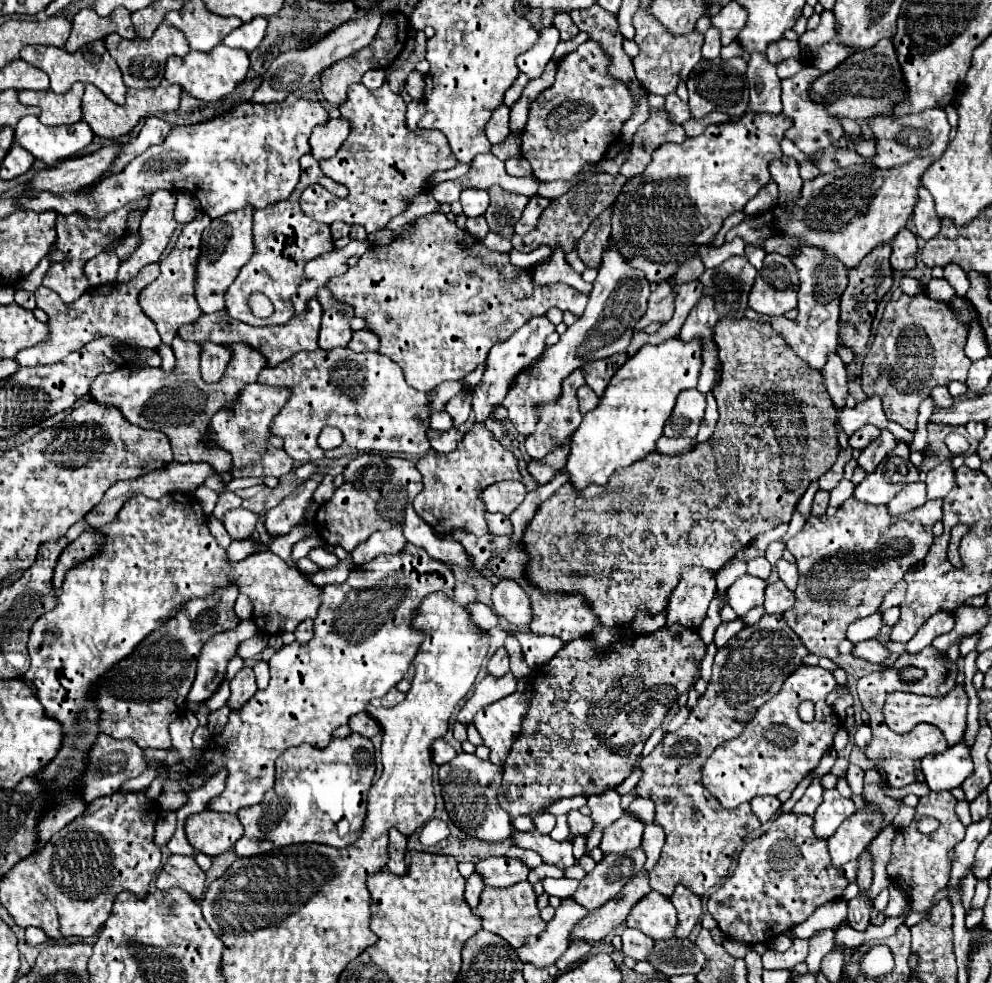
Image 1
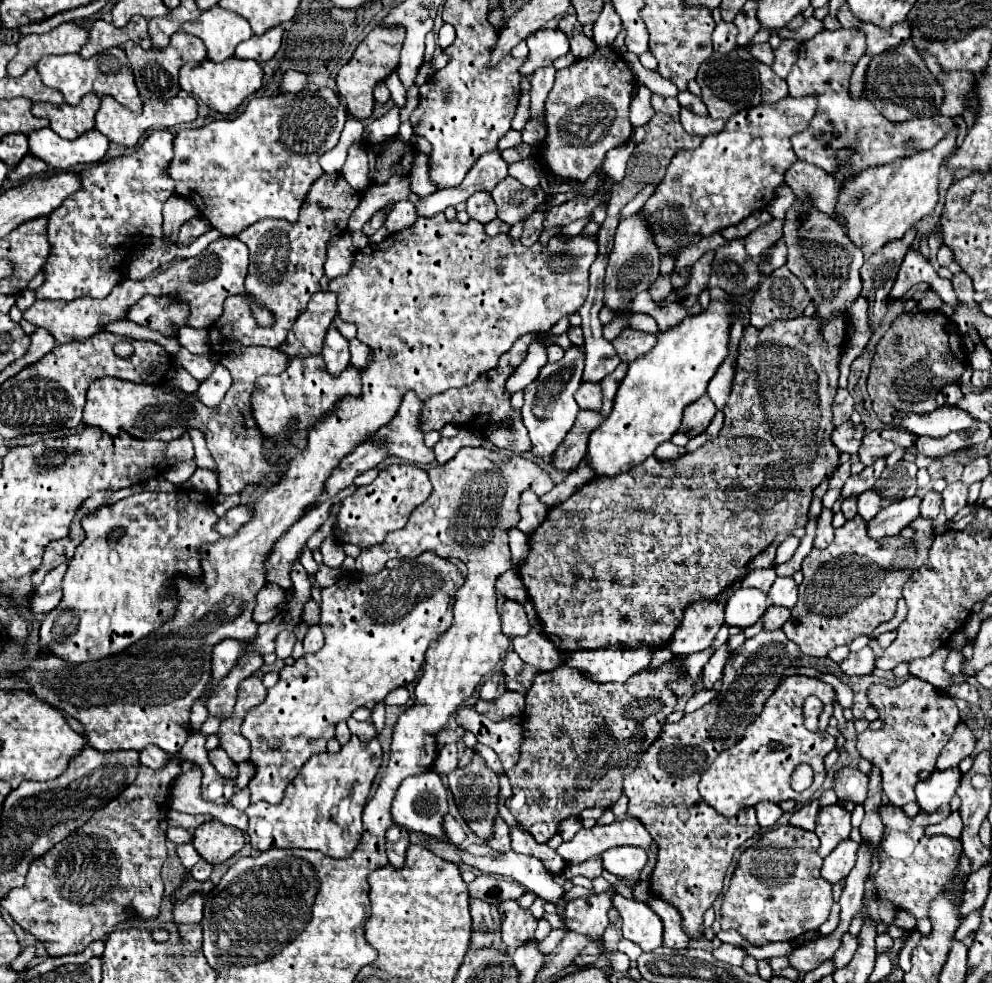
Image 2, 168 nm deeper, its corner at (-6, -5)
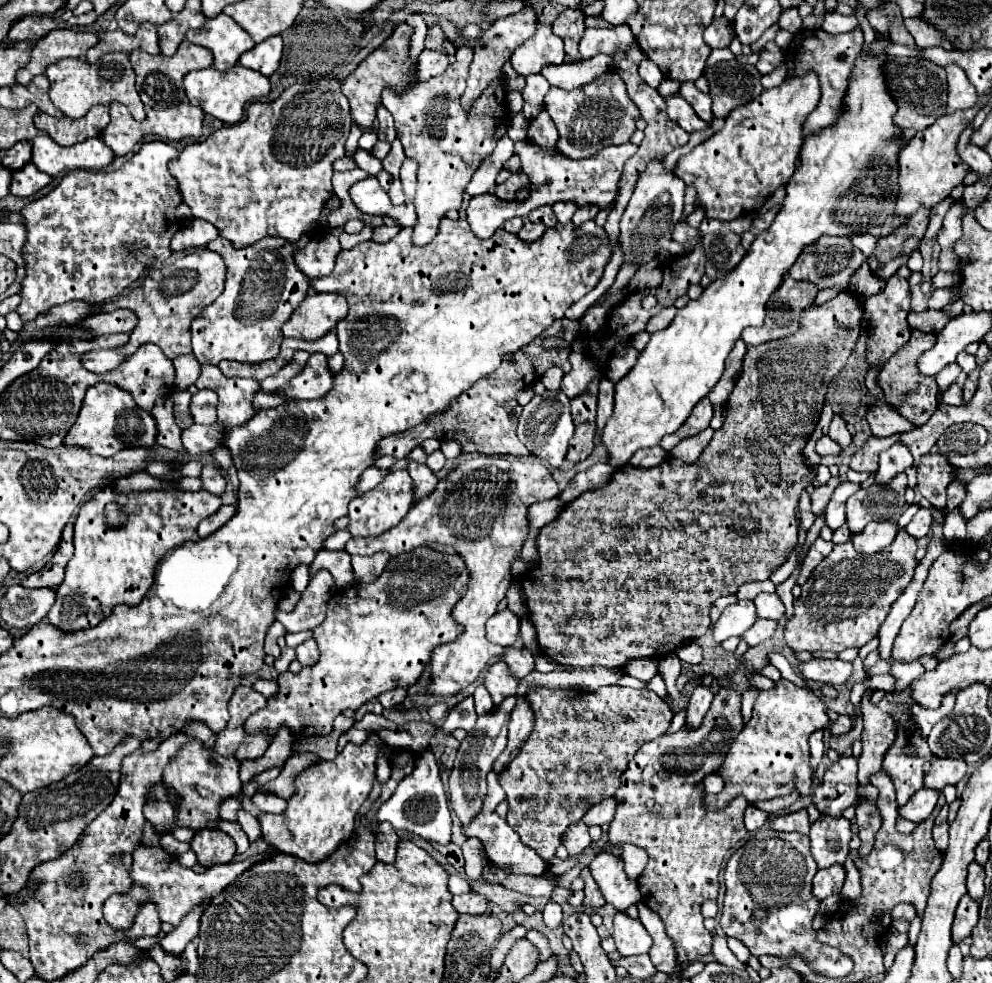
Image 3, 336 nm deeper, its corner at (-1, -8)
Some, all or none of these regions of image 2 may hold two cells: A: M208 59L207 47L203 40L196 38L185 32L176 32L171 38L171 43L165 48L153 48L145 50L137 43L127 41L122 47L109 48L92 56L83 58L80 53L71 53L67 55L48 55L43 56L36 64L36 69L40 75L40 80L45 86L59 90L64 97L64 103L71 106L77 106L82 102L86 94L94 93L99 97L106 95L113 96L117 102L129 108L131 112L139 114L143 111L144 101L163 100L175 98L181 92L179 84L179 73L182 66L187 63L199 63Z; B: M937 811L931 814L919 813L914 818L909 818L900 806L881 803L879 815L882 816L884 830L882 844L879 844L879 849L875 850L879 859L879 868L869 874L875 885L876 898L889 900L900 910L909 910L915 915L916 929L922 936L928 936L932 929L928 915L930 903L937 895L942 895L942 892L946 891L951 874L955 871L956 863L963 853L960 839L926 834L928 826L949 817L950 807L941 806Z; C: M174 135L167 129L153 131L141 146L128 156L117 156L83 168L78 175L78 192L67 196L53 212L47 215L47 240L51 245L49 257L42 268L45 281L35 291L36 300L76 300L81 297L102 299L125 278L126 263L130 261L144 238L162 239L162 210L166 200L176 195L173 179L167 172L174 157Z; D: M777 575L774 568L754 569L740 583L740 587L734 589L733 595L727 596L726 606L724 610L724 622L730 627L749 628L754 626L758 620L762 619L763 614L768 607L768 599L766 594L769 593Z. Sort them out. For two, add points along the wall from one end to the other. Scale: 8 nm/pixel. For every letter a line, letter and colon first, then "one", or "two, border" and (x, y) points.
A: two, border (122, 46), (131, 68), (134, 84), (143, 101)
B: one
C: one
D: two, border (740, 587), (756, 587), (765, 595)

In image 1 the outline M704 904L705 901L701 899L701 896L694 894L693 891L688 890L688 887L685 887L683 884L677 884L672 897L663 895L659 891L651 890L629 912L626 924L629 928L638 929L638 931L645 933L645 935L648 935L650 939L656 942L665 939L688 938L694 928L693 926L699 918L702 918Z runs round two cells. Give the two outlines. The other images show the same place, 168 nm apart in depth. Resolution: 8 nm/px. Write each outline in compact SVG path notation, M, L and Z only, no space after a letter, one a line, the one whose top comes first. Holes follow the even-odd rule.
M677 884L671 899L677 911L676 938L688 938L693 926L702 918L705 901L683 884Z
M651 890L629 912L626 924L629 928L645 933L656 942L674 939L678 924L677 911L671 897Z

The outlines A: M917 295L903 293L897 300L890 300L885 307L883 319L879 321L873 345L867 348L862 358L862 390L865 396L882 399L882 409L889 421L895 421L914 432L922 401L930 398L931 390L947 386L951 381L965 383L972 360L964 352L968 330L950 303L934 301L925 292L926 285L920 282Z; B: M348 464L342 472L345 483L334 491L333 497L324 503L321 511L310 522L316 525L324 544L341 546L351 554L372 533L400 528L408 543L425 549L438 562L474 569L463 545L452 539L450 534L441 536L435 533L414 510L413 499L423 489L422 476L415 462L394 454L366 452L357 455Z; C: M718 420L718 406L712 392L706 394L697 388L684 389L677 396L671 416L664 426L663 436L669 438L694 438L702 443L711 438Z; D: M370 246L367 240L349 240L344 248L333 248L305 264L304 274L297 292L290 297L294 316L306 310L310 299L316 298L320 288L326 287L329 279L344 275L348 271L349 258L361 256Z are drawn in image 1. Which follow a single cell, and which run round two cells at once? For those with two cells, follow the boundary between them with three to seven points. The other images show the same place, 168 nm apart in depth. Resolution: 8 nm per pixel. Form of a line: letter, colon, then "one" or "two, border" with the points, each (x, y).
A: one
B: one
C: two, border (706, 394), (703, 416), (694, 437)
D: one

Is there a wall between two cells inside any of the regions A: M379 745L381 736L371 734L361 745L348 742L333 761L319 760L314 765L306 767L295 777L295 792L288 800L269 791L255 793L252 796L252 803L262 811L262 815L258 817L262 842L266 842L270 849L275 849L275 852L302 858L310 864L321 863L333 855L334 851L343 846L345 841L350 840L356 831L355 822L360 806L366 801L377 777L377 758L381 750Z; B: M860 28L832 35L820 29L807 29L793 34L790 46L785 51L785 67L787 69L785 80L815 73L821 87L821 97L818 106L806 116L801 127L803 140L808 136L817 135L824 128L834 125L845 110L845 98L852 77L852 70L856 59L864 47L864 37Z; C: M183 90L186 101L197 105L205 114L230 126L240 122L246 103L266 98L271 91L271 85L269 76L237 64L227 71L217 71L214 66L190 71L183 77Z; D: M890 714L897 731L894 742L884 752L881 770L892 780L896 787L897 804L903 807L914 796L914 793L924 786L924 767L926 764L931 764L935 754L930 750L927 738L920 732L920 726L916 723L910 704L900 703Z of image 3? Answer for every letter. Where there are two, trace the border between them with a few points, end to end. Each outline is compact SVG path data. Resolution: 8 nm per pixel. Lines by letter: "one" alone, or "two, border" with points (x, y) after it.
A: two, border (287, 800), (285, 809), (280, 813), (262, 812)
B: one
C: one
D: one

